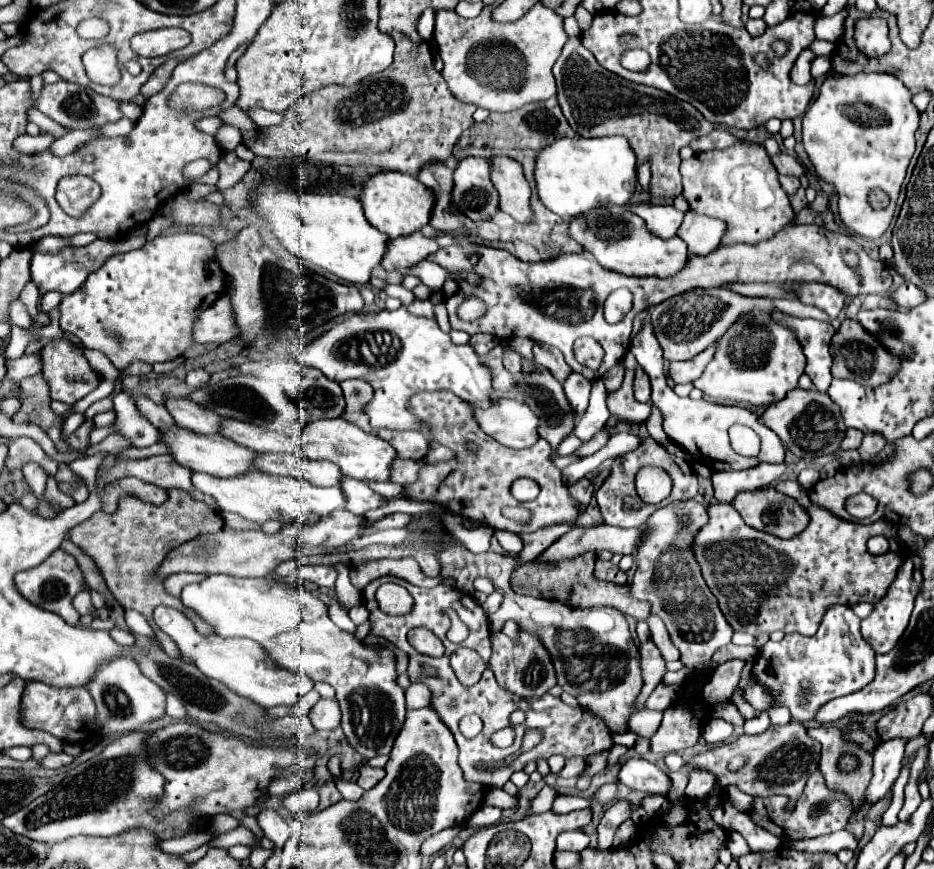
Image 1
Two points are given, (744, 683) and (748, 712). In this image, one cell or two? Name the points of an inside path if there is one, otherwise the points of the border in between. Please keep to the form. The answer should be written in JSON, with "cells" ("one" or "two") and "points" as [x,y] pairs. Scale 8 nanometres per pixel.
{"cells":"two","points":[[739,689],[741,689],[742,691],[743,700],[749,701],[750,704],[753,707],[755,707],[755,709],[765,711]]}

